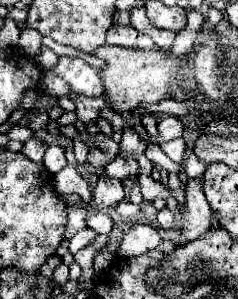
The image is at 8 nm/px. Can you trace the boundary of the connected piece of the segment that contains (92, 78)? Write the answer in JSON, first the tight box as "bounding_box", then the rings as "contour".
{"bounding_box":[54,57,104,97],"contour":[[[58,57],[54,73],[68,83],[72,93],[82,93],[86,97],[100,97],[104,93],[98,69],[94,69],[80,57]]]}

